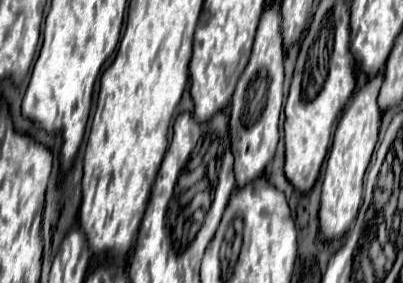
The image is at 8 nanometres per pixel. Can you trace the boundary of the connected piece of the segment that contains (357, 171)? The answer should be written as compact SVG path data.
M382 74L372 76L366 82L366 86L362 86L352 96L334 132L334 142L326 162L326 176L322 182L322 196L320 196L320 238L322 240L340 238L354 222L356 212L362 204L362 180L378 140L380 116L382 116L382 110L376 102L380 86L382 86Z

